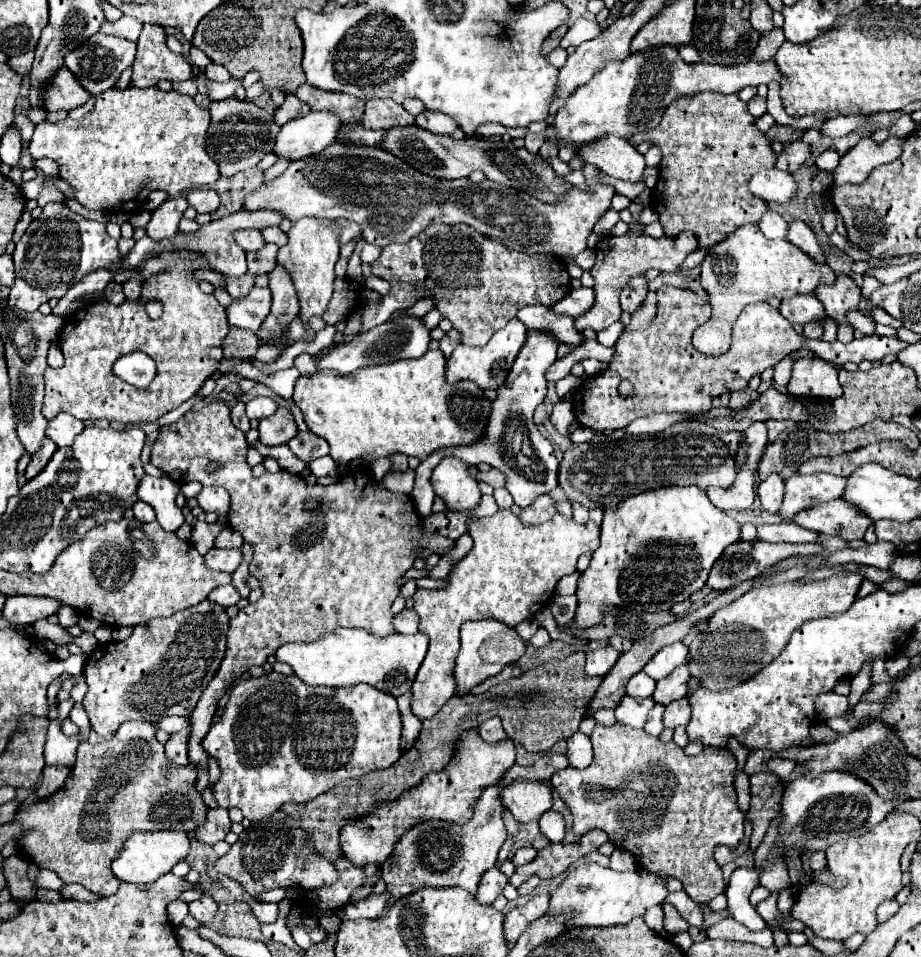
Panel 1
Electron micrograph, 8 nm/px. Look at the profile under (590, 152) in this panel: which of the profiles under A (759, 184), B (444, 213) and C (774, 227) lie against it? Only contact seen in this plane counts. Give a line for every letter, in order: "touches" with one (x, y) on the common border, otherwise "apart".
A: apart
B: touches (598, 167)
C: apart

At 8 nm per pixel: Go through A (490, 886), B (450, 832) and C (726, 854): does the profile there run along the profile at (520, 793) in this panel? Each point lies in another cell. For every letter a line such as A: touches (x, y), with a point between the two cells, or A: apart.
A: apart
B: touches (500, 800)
C: apart

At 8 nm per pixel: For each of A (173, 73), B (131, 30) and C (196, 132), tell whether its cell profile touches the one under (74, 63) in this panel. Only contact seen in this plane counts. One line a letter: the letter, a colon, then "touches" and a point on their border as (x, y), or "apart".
A: touches (135, 54)
B: touches (117, 36)
C: touches (105, 91)

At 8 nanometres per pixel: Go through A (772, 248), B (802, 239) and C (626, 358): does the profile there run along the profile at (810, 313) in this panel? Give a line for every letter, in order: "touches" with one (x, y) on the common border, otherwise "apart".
A: touches (797, 294)
B: apart
C: touches (784, 316)

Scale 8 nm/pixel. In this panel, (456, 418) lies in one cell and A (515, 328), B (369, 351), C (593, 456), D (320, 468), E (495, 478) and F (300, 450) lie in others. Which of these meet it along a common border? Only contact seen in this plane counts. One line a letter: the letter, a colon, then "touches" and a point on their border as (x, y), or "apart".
A: touches (444, 375)
B: touches (372, 364)
C: apart
D: touches (333, 458)
E: apart
F: touches (321, 437)

